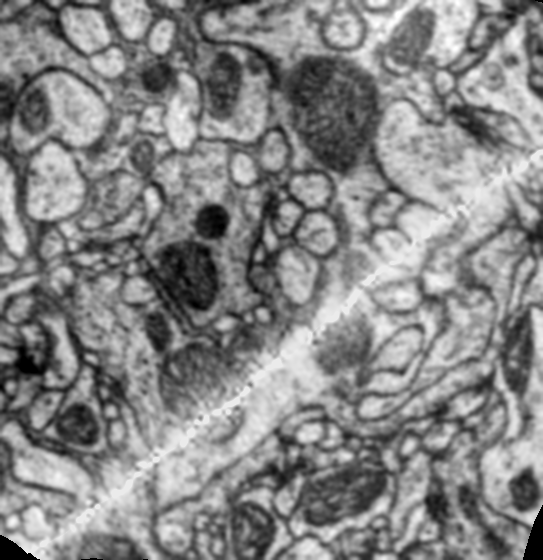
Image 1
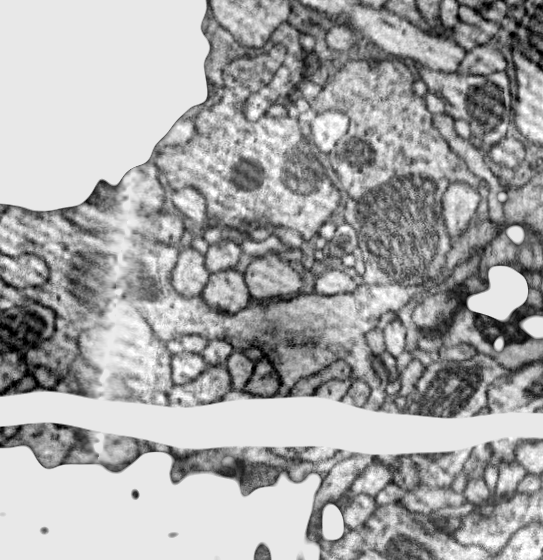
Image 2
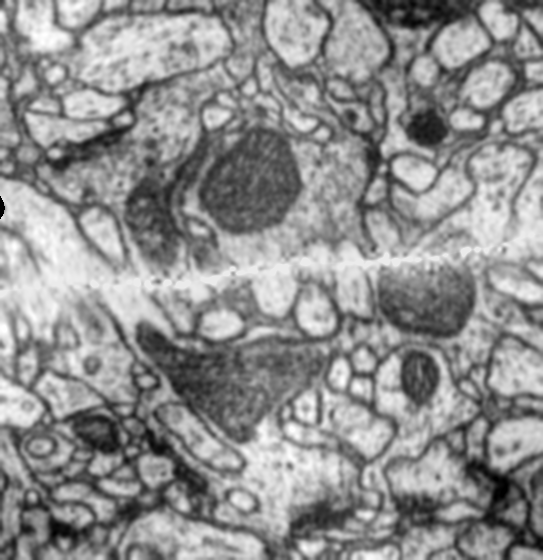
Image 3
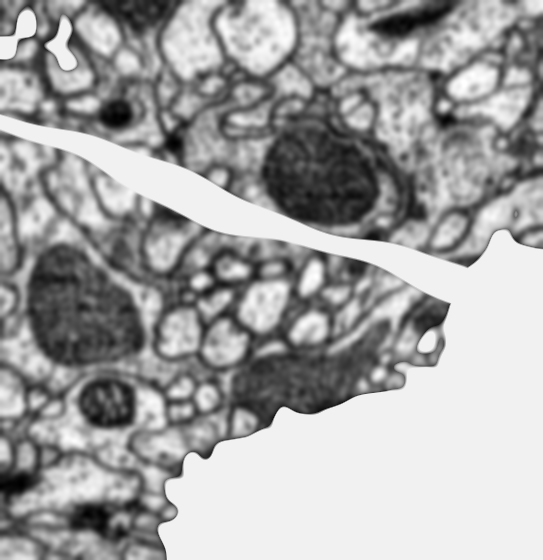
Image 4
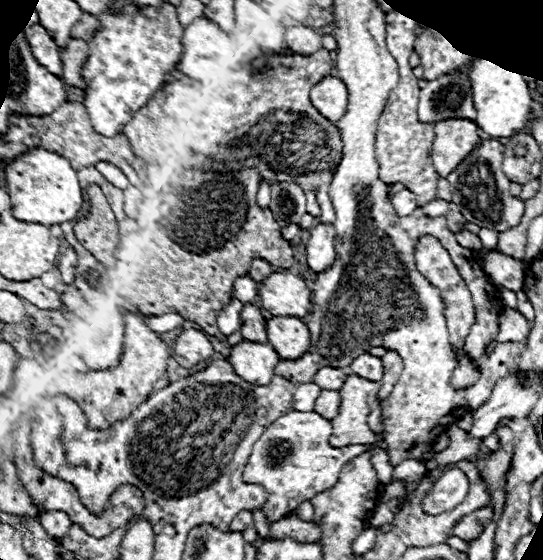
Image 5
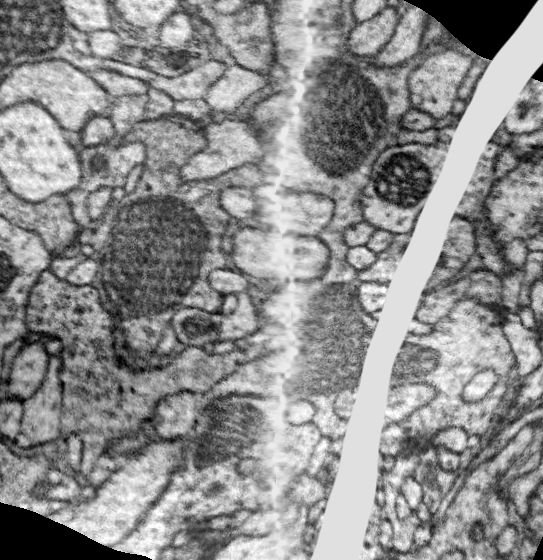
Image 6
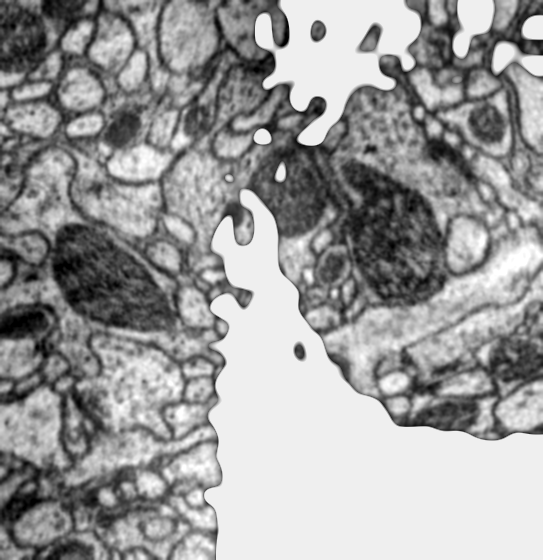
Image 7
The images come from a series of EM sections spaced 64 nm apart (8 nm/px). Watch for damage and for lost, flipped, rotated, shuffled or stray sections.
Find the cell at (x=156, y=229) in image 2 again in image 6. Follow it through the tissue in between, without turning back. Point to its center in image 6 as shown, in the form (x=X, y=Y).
(x=231, y=146)

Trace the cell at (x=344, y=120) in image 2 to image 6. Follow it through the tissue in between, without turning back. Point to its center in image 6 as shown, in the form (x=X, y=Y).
(x=83, y=273)

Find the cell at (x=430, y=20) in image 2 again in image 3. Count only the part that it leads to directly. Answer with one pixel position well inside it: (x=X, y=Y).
(x=155, y=4)

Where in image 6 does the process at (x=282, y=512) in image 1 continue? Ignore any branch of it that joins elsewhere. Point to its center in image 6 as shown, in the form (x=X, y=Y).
(x=304, y=490)

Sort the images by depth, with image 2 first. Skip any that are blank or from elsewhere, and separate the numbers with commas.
2, 1, 7, 5, 3, 4, 6

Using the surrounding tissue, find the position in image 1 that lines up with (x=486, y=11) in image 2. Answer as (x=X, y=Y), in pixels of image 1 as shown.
(x=0, y=393)

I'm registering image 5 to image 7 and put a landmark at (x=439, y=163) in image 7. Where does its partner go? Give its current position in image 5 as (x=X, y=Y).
(x=266, y=78)

